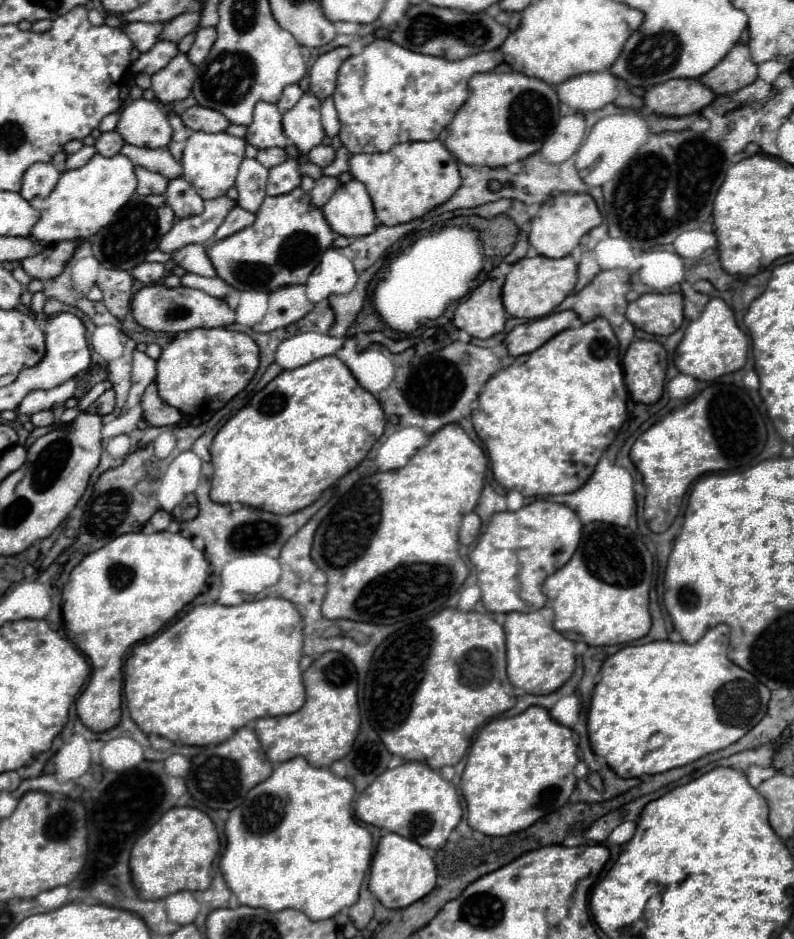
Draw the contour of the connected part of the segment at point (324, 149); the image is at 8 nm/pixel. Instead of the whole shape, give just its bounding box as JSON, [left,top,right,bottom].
[308,144,336,168]

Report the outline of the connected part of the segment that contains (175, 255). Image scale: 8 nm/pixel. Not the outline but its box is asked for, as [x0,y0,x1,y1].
[172,244,216,276]

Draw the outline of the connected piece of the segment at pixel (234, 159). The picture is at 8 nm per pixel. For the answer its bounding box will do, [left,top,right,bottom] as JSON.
[176,132,246,200]

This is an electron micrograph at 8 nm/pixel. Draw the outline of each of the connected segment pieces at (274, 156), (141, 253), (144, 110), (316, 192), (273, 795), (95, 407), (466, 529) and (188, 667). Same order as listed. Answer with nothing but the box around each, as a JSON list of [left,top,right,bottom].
[[258,148,288,168],[92,194,174,270],[116,98,172,148],[310,176,340,208],[220,756,396,920],[88,390,116,416],[460,512,482,546],[124,598,304,746]]

